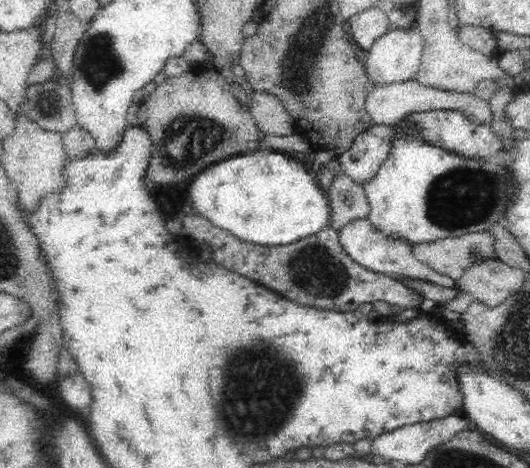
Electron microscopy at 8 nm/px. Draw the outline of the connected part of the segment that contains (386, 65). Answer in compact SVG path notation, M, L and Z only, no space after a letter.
M414 22L407 30L391 28L386 35L376 39L372 45L365 63L368 78L376 85L388 85L390 83L405 83L414 80L422 65L421 55L424 47L424 38L419 26Z

